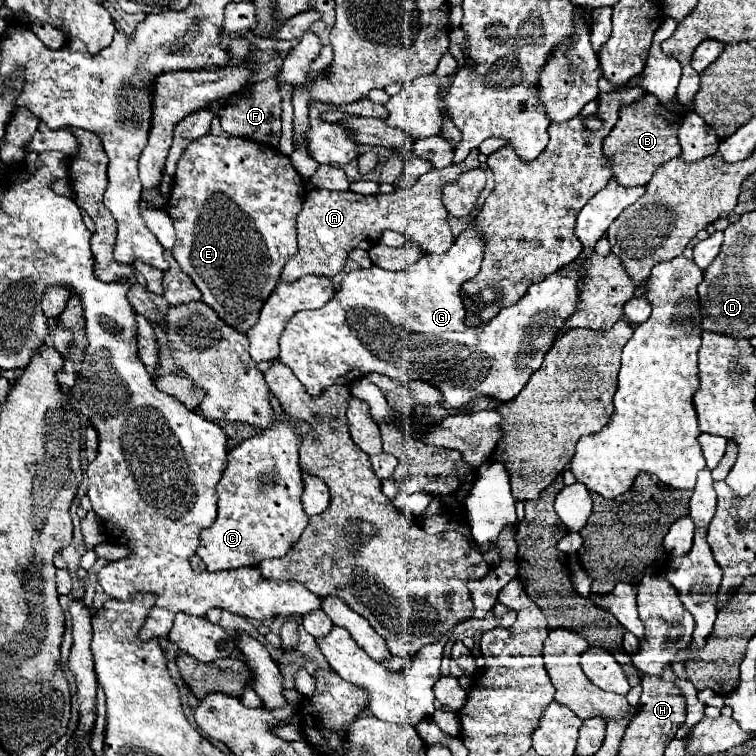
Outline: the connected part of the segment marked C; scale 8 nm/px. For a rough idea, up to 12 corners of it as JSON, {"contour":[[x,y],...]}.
{"contour":[[273,414],[227,454],[209,572],[285,556],[309,522],[299,444]]}

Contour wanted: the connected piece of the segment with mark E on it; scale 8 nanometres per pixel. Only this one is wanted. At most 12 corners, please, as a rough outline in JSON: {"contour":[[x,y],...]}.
{"contour":[[209,134],[183,150],[171,252],[247,332],[297,252],[289,156]]}

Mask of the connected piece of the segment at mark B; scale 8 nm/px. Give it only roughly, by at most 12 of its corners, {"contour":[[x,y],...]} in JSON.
{"contour":[[651,94],[603,140],[621,186],[645,186],[679,156],[683,114]]}

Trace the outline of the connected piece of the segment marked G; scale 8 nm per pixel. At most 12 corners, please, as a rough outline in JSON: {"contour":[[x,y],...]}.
{"contour":[[467,226],[403,272],[351,270],[279,360],[311,396],[377,372],[441,406],[513,400],[573,312],[571,262],[483,328]]}

